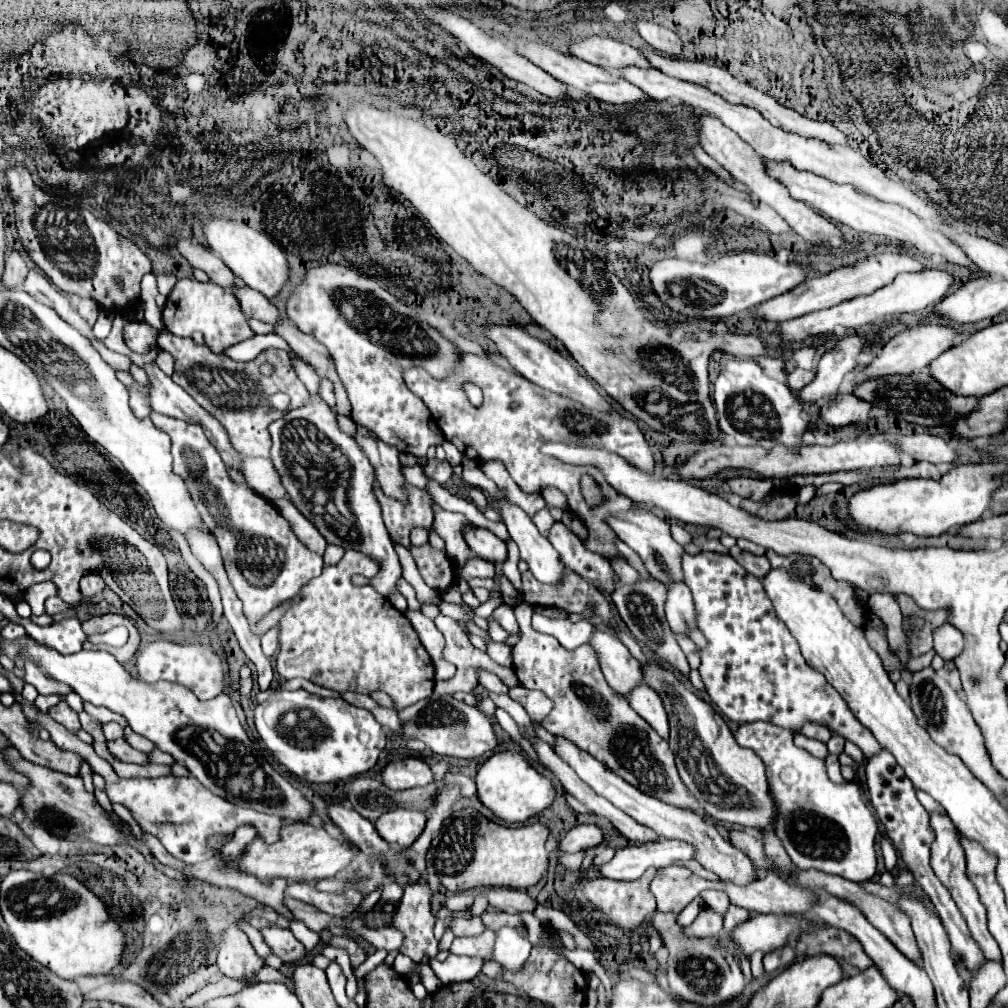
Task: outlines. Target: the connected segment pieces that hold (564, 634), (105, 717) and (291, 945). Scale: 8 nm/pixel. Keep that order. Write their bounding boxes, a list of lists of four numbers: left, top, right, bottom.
[[532,614,594,650],[83,701,126,726],[260,926,306,964]]

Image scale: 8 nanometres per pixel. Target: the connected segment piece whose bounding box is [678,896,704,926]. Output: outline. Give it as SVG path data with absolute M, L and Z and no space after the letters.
M698 896L698 898L694 898L684 910L682 910L682 914L680 914L680 918L678 918L678 922L682 924L682 926L690 926L692 922L694 922L694 918L698 916L698 912L702 910L702 906L704 906L704 900Z

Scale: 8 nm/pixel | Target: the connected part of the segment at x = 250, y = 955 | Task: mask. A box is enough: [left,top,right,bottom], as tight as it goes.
[218,926,266,980]

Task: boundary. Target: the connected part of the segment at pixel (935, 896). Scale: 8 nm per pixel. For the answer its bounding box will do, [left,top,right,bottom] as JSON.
[866,750,984,970]

